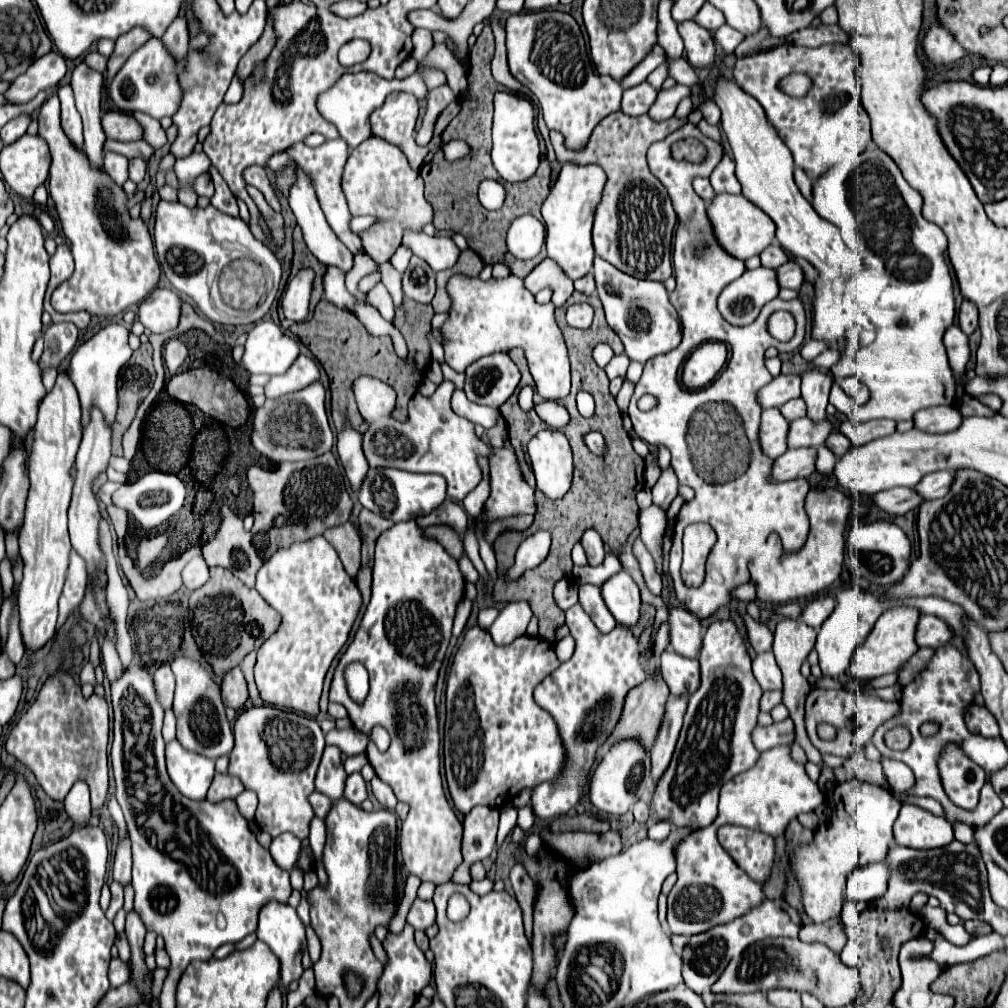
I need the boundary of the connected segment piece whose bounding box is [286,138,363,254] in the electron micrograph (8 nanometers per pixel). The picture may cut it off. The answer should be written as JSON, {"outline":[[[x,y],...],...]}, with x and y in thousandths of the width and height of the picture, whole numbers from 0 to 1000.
{"outline":[[[333,137],[333,139],[325,139],[323,143],[315,145],[315,147],[308,147],[304,143],[294,143],[292,147],[284,149],[300,167],[302,171],[306,171],[312,179],[312,187],[315,197],[317,198],[318,206],[323,214],[323,218],[335,236],[339,241],[349,250],[360,250],[360,244],[355,232],[348,230],[347,219],[349,213],[345,207],[344,199],[337,187],[337,179],[339,179],[339,169],[341,169],[341,163],[343,163],[343,157],[345,157],[345,147],[343,147],[343,141],[339,137]]]}

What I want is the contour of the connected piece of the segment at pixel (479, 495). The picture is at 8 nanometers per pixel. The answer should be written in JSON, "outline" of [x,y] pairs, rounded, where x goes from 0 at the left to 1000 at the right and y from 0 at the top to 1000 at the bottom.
{"outline":[[[474,452],[474,462],[478,464],[478,478],[459,496],[459,502],[464,513],[470,516],[476,511],[482,494],[486,490],[486,454]]]}

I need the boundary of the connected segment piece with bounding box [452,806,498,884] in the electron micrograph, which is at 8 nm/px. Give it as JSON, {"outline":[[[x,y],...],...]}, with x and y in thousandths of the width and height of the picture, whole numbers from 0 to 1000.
{"outline":[[[470,800],[460,812],[460,833],[458,833],[458,859],[450,865],[448,873],[454,877],[468,875],[466,859],[482,853],[492,841],[494,825],[494,804],[484,800]]]}

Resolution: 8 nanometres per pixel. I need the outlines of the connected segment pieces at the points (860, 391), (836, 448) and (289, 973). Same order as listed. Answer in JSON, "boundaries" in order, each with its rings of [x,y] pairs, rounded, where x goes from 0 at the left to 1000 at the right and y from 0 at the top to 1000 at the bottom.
{"boundaries":[[[[841,373],[841,375],[835,375],[831,377],[831,381],[835,383],[835,387],[849,399],[849,401],[859,401],[863,397],[863,389],[861,385],[849,375],[849,373]]],[[[827,427],[823,433],[821,433],[821,437],[819,437],[819,442],[833,454],[833,452],[837,452],[843,444],[845,444],[845,440],[843,440],[843,437],[835,431],[835,429],[831,429],[831,427]]],[[[268,893],[258,903],[256,915],[256,933],[264,935],[268,942],[276,948],[280,956],[280,972],[282,976],[296,974],[302,966],[302,958],[298,952],[300,942],[304,940],[302,917],[296,911],[294,903],[286,897]]]]}

